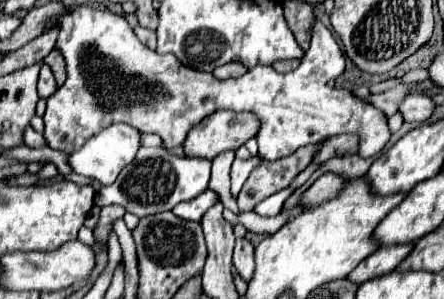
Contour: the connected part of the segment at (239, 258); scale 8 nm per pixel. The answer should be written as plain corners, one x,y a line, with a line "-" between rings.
239,237
239,239
235,241
233,265
235,265
237,273
239,273
245,281
251,279
251,271
253,271
253,243
249,241
249,237

